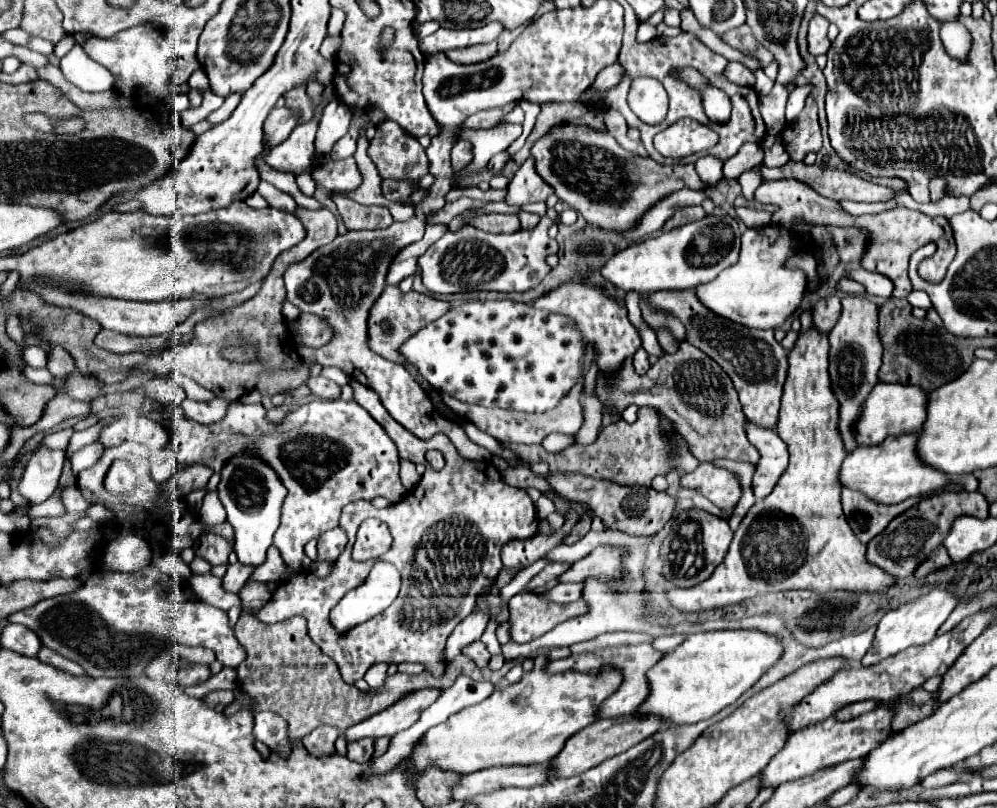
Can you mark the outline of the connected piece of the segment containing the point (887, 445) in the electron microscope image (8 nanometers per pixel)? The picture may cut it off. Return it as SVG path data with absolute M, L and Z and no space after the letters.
M917 433L893 435L875 447L857 447L853 453L845 457L839 481L845 487L863 491L867 497L879 503L901 503L909 497L925 497L945 489L947 485L961 485L965 491L975 491L979 485L973 475L961 475L961 479L949 479L949 475L933 471L933 467L925 467L925 463L917 459Z

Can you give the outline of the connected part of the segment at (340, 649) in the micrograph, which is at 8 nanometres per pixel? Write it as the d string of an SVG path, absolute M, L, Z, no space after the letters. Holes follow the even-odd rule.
M349 381L349 385L353 387L353 399L367 409L369 415L381 423L395 441L400 458L417 463L427 449L443 449L447 463L441 471L427 469L419 485L397 505L375 509L369 501L349 503L341 513L341 527L349 535L349 545L335 561L331 575L327 579L319 579L311 571L301 571L291 581L279 585L279 589L273 593L273 599L255 611L255 617L269 625L281 623L295 615L305 617L309 623L309 637L337 663L345 683L355 683L375 663L399 665L405 661L423 663L429 673L441 677L445 673L445 663L441 659L445 641L451 631L471 615L479 599L491 605L491 621L497 621L497 625L509 621L507 603L495 587L497 575L503 569L501 547L515 539L535 537L539 519L537 513L533 513L533 501L525 489L507 485L491 461L479 463L461 457L443 433L429 441L417 439L413 433L405 431L385 411L385 407L381 407L379 395L373 389L357 381ZM367 517L385 521L393 535L393 547L383 555L383 559L395 563L399 569L403 581L401 593L385 613L359 627L353 627L347 631L347 635L339 635L329 623L329 611L347 591L365 581L375 563L373 559L365 563L351 559L355 533L361 521Z

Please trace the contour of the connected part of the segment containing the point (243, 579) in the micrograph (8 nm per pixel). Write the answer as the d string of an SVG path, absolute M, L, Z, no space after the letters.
M233 563L233 565L227 565L227 573L223 575L221 579L221 585L225 587L225 591L233 591L233 593L239 593L241 587L247 583L249 575L253 573L251 567L243 567L239 563Z

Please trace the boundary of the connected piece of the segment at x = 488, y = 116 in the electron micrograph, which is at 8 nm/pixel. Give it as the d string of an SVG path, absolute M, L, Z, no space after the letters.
M507 103L505 107L489 109L489 111L481 111L481 113L477 113L477 115L471 115L471 117L463 123L461 131L467 131L467 129L491 129L491 127L495 127L497 123L501 123L501 119L503 119L507 113L511 113L517 105L519 105L519 103Z

